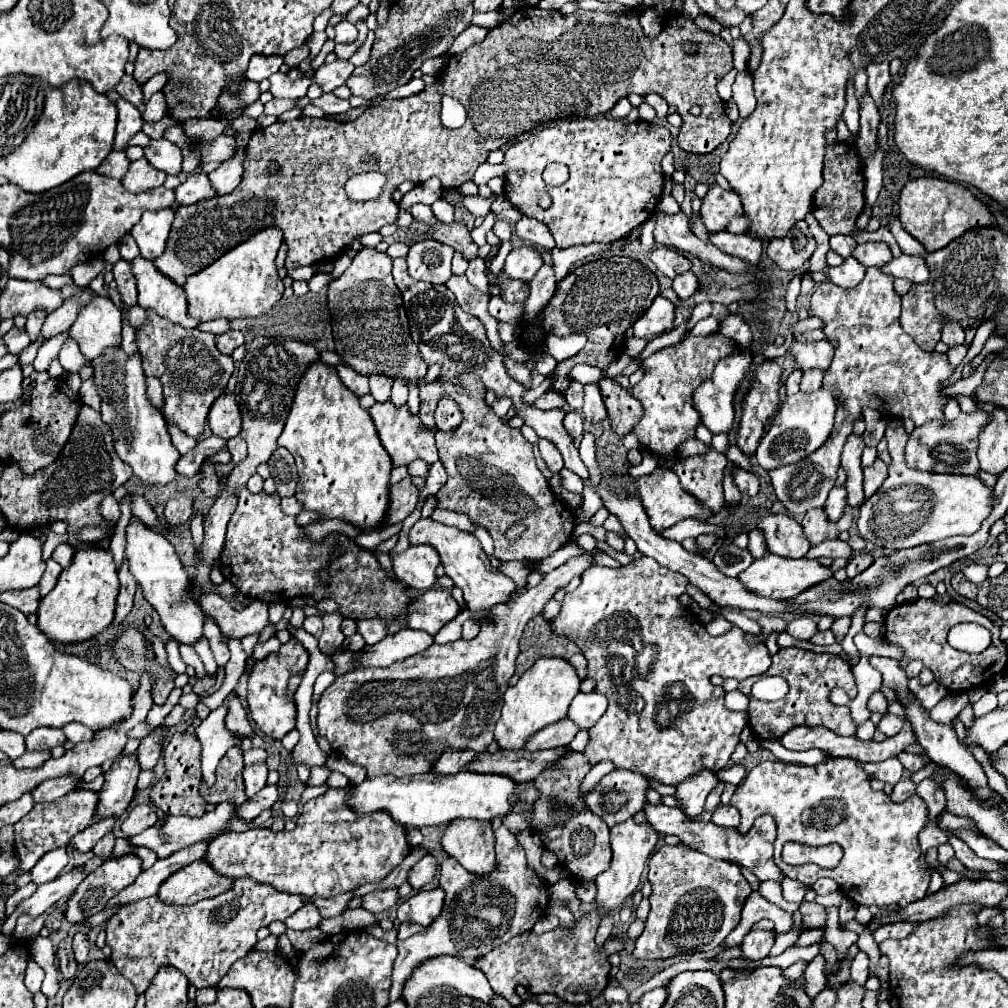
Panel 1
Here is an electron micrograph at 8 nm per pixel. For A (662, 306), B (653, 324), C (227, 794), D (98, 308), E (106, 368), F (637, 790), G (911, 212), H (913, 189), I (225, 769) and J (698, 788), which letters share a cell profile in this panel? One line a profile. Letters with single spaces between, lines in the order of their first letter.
A B
C I
D
E
F
G H
J

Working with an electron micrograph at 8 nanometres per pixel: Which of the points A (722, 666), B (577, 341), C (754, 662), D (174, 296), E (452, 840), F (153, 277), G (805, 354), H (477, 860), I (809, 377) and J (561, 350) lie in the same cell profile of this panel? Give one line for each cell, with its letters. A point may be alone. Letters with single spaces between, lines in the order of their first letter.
A C
B J
D F
E H
G
I

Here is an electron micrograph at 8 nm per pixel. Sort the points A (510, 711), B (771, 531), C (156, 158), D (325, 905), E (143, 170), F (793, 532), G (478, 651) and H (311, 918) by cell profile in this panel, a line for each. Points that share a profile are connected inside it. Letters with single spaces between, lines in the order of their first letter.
A
B F
C
D
E
G
H

